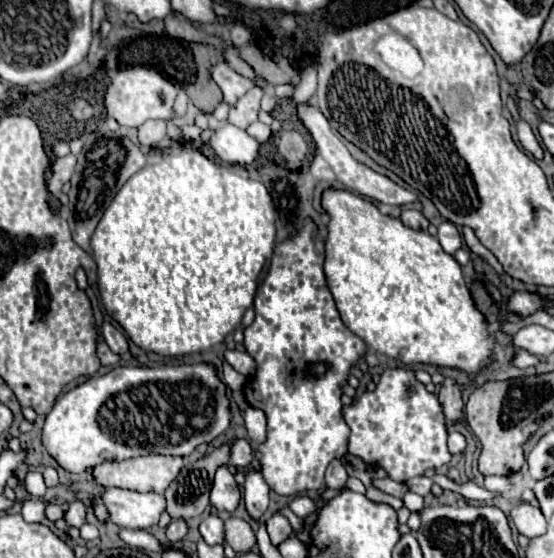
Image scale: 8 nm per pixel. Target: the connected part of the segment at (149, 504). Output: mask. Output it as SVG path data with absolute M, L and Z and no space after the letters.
M104 488L100 494L108 510L108 520L124 528L148 530L158 524L160 514L166 510L162 494L140 494L124 488Z

